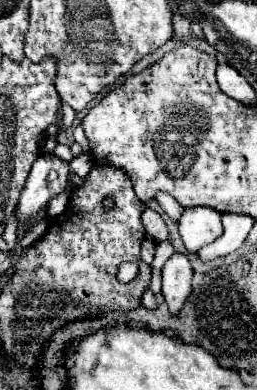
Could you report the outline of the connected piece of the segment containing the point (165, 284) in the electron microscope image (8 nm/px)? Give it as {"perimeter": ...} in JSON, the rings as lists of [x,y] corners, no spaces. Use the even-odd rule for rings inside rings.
{"perimeter":[[[174,253],[162,267],[162,295],[170,313],[178,313],[192,291],[192,267],[184,253]]]}

